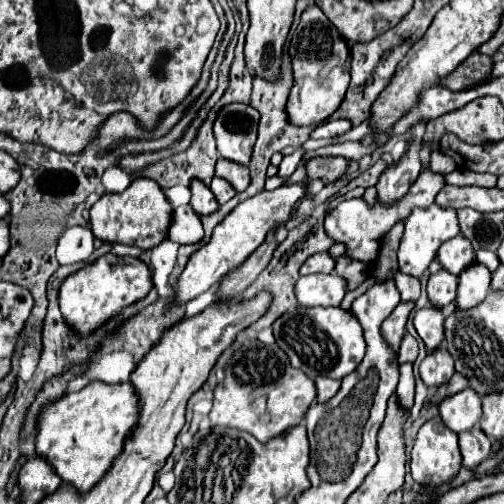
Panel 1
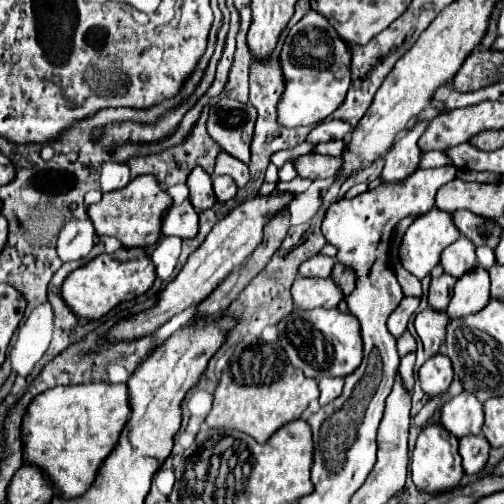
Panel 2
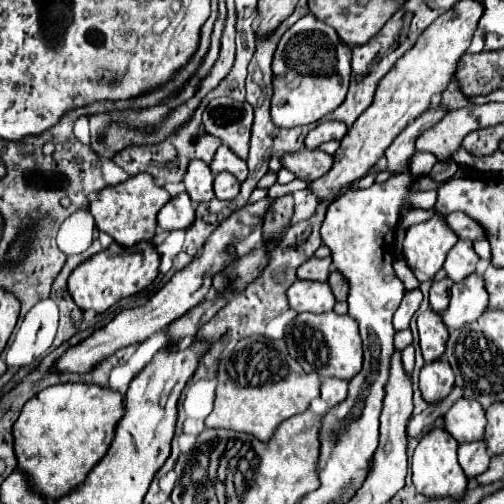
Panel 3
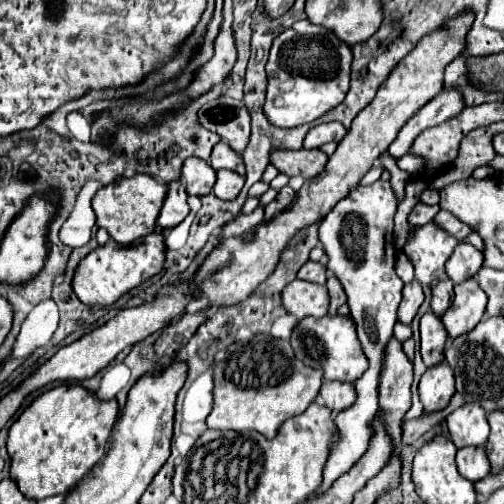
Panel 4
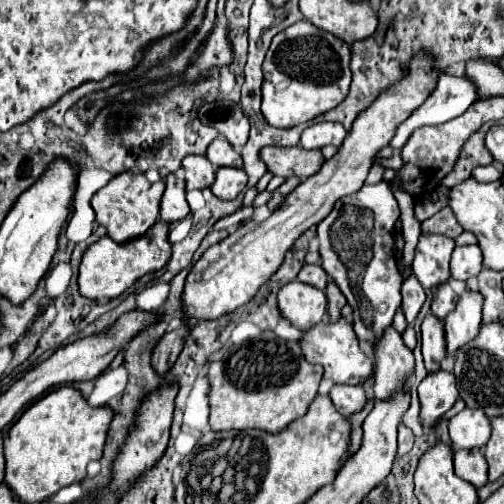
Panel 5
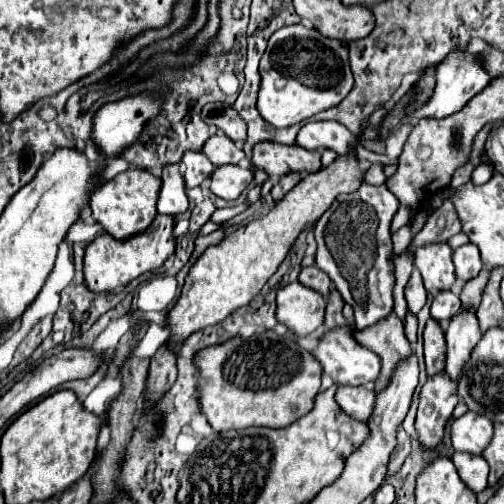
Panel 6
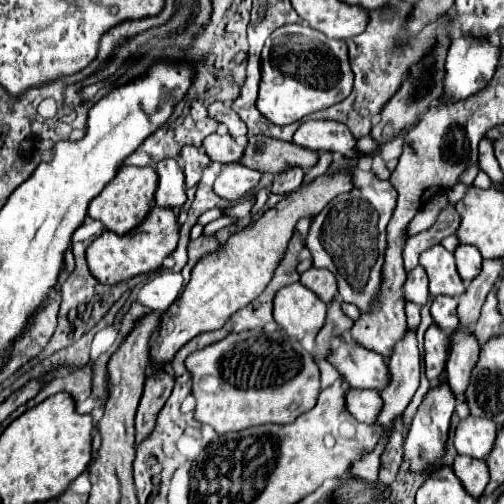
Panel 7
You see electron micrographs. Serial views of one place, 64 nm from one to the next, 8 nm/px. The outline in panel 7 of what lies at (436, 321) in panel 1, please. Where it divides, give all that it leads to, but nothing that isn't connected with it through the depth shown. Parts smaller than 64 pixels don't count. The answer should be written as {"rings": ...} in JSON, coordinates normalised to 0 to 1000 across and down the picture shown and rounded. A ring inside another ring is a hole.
{"rings":[[[857,643],[841,667],[841,718],[845,718],[845,746],[853,758],[869,754],[869,746],[877,742],[885,706],[889,706],[885,663],[865,643]]]}

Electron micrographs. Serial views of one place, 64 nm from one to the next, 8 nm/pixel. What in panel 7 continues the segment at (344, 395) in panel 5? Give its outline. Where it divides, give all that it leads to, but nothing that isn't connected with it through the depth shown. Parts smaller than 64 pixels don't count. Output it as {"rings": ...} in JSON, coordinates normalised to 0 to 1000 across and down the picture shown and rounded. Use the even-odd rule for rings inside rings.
{"rings":[[[687,774],[687,810],[690,817],[722,837],[722,841],[746,841],[746,825],[754,825],[754,782],[746,774]]]}

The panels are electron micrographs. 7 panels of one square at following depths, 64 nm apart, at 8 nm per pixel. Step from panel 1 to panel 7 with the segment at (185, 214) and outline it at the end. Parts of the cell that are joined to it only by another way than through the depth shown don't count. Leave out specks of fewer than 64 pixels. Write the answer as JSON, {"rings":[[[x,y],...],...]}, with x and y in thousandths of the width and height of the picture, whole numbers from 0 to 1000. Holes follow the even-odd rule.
{"rings":[[[345,313],[317,317],[310,325],[313,341],[313,373],[310,373],[310,405],[313,409],[361,409],[369,401],[369,369],[361,333]]]}

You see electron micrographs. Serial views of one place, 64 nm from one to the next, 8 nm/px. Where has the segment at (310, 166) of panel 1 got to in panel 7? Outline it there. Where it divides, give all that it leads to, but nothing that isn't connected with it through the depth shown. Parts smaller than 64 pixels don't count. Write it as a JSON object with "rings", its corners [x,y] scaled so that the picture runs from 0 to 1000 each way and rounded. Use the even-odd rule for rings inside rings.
{"rings":[[[496,270],[496,282],[480,306],[476,325],[512,341],[556,345],[575,329],[623,329],[631,302],[587,290],[583,282],[560,282],[536,270]]]}

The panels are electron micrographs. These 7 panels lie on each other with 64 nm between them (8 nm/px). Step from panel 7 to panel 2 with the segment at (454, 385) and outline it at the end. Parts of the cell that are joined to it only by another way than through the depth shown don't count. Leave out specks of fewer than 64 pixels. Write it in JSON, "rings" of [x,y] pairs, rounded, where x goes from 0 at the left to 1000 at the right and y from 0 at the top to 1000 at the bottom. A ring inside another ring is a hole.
{"rings":[[[940,532],[925,540],[925,548],[917,548],[901,567],[901,583],[885,615],[889,631],[913,635],[921,627],[952,619],[952,611],[960,611],[960,603],[968,603],[972,595],[968,567],[972,567],[972,556],[964,536]]]}

